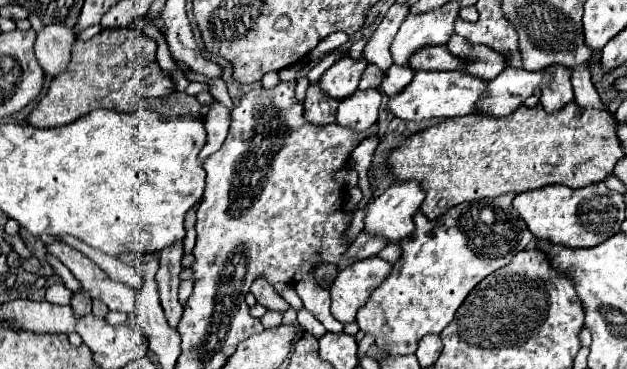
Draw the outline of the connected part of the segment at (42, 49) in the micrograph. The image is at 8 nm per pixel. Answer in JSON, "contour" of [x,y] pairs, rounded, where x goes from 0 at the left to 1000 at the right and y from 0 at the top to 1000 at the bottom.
{"contour":[[[75,68],[59,89],[56,144],[78,220],[97,198],[104,198],[113,165],[113,127],[123,111],[116,79],[104,68]]]}

